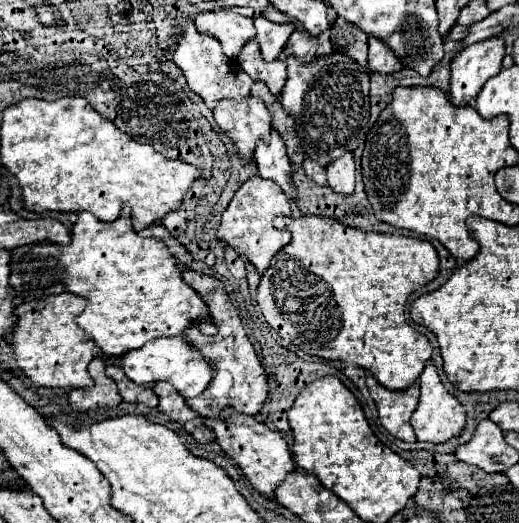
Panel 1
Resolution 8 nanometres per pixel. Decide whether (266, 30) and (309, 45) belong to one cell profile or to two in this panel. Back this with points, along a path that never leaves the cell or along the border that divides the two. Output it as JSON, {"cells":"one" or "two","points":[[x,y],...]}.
{"cells":"two","points":[[278,59],[280,53],[283,52],[283,50],[286,48],[287,42],[289,41],[291,34],[293,34],[293,32],[296,29]]}

